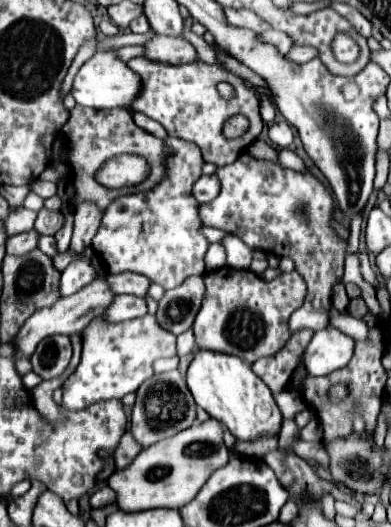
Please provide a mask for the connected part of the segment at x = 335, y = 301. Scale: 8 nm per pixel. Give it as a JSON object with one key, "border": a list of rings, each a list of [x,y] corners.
{"border":[[[334,283],[334,287],[332,287],[332,305],[338,311],[346,311],[348,303],[350,303],[350,299],[348,299],[348,295],[344,291],[344,285],[342,283]]]}

